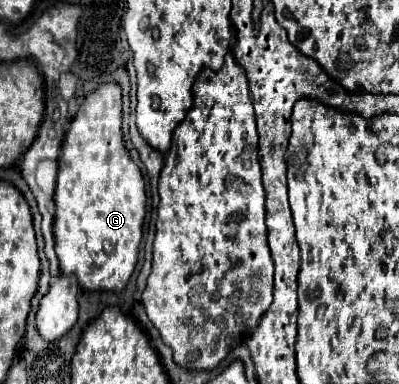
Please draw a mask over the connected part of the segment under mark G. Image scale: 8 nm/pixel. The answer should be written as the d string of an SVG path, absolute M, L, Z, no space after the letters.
M106 83L90 93L80 105L64 137L58 161L58 185L54 193L56 219L56 255L64 275L76 275L86 291L122 291L126 289L140 253L142 225L146 217L146 189L138 165L130 159L122 137L122 89L118 83Z

